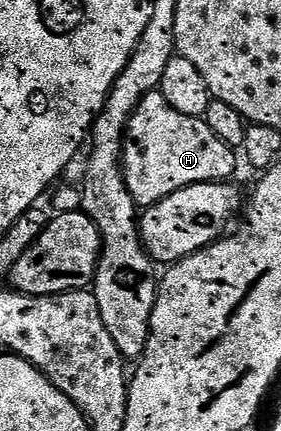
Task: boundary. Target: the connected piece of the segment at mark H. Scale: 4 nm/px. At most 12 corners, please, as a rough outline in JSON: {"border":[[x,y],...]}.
{"border":[[145,95],[123,178],[140,207],[226,182],[231,149],[202,117]]}

